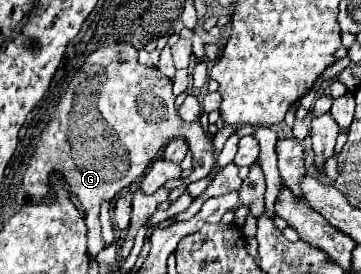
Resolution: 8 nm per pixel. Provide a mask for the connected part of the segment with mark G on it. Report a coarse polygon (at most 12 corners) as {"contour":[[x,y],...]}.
{"contour":[[132,45],[96,49],[44,125],[24,191],[54,173],[106,245],[100,205],[186,133],[194,165],[217,161],[172,81]]}

